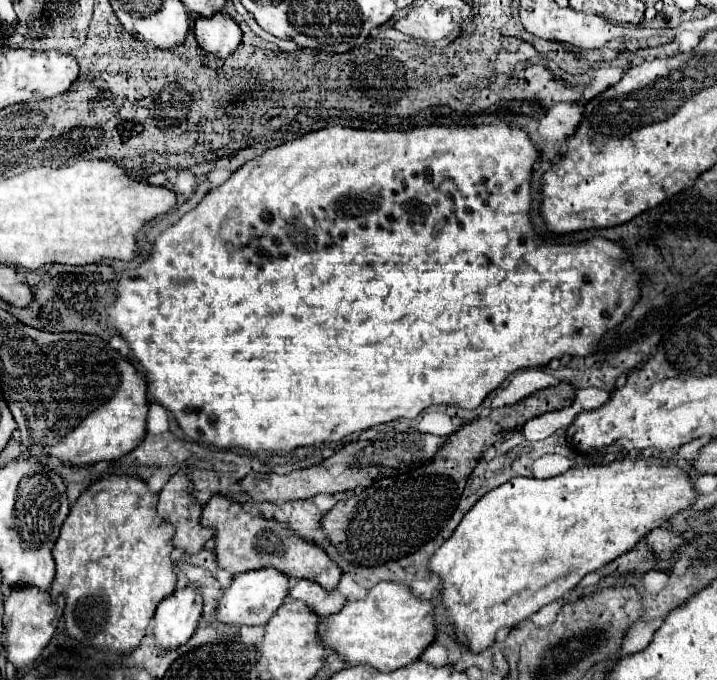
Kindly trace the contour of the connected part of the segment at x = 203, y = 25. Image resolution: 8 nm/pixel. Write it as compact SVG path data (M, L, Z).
M214 13L212 17L198 17L194 25L198 45L216 57L228 57L242 41L238 23L226 13Z

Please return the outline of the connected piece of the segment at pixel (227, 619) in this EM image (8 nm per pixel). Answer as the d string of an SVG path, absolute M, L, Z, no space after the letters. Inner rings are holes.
M272 567L240 573L218 601L218 619L222 623L234 625L264 625L268 623L268 617L272 617L272 613L276 613L288 597L288 585L290 577Z

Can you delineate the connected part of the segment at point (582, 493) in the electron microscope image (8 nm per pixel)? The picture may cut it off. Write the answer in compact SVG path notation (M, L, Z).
M620 457L620 459L614 459L606 465L582 465L582 467L574 467L574 469L568 469L566 473L562 475L556 475L556 477L550 477L550 479L534 479L534 477L514 477L512 481L488 491L466 515L464 519L460 521L460 525L456 527L456 531L452 533L452 537L440 547L436 549L436 553L432 555L432 561L430 561L430 571L434 575L438 575L442 581L444 581L444 605L450 613L450 619L454 621L454 627L456 627L456 641L468 645L472 651L484 651L488 649L494 639L496 639L496 633L498 629L506 627L506 629L512 629L514 625L518 625L520 621L528 619L532 613L536 613L540 607L552 603L554 599L562 599L562 595L566 591L570 591L572 587L576 587L582 577L586 577L588 573L594 573L596 569L600 569L602 565L614 561L616 557L632 551L636 547L638 541L642 541L652 529L660 527L662 523L670 521L674 515L686 511L690 505L694 505L696 501L696 489L694 489L694 481L692 481L692 473L678 467L678 461L676 459L670 459L668 465L662 463L660 457Z

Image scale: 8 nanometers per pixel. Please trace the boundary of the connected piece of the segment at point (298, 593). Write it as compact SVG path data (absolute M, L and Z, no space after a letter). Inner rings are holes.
M308 579L294 581L290 587L290 597L308 603L308 607L312 611L316 611L320 617L338 613L344 607L344 603L348 601L346 597L342 597L338 593L338 589L326 591L320 585L316 585L316 581L308 581Z

